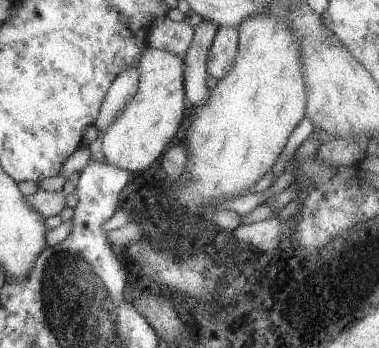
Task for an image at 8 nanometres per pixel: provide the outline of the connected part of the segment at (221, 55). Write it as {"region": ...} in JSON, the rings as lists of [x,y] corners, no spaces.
{"region":[[[222,26],[217,29],[208,56],[207,70],[211,81],[218,82],[230,74],[234,58],[238,54],[239,34],[237,28]]]}

